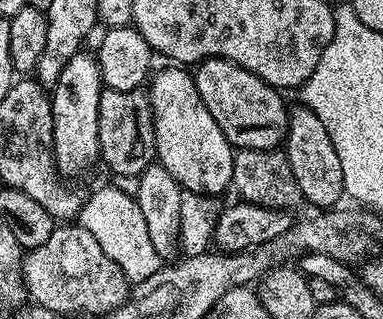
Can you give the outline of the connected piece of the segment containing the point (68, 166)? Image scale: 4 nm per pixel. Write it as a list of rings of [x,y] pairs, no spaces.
[[[82,49],[59,73],[59,81],[51,88],[53,100],[53,156],[61,174],[66,177],[81,175],[98,162],[99,97],[103,90],[96,54]]]

